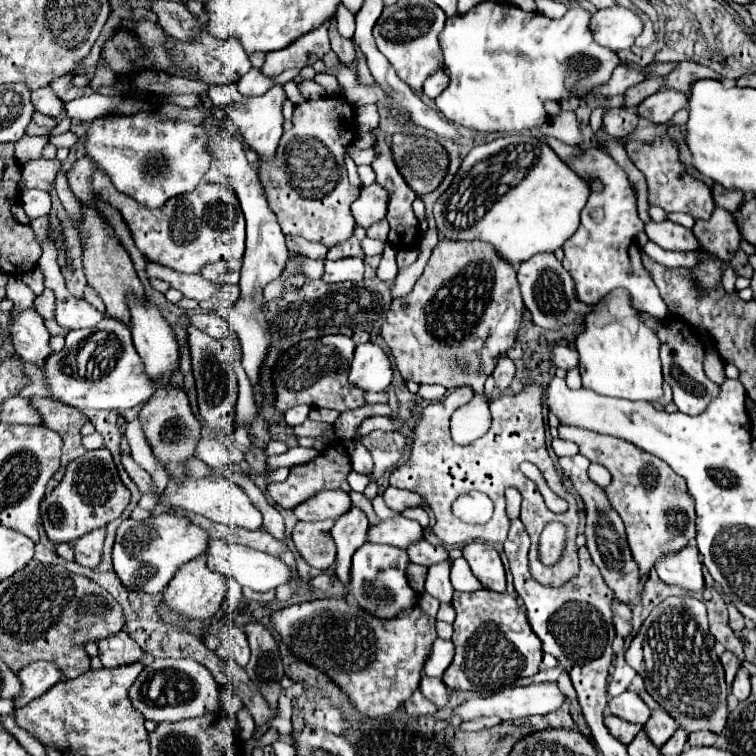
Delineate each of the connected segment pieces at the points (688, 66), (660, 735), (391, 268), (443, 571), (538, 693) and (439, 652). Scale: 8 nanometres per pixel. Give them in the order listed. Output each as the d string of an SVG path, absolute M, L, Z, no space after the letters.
M682 61L682 63L678 63L678 67L674 71L664 75L664 85L662 87L686 93L690 89L692 81L698 81L698 79L720 79L720 75L710 71L708 67L696 65L692 61Z
M660 707L652 711L648 723L644 725L644 731L648 733L648 737L652 739L652 743L656 747L662 747L674 735L676 729L678 729L676 721L666 711L662 711Z
M386 245L376 273L382 281L392 281L396 277L396 249L392 245Z
M442 561L436 563L428 569L428 577L426 577L426 593L430 593L432 597L436 597L438 601L450 603L454 589L450 585L450 561Z
M540 683L540 685L528 685L528 687L505 687L490 697L468 699L466 703L458 705L458 711L454 711L454 715L458 715L462 721L470 721L474 717L492 717L492 715L498 715L502 721L508 721L508 719L514 721L520 717L552 713L562 705L562 701L564 701L564 695L554 683Z
M436 639L434 645L432 645L432 651L428 655L428 661L424 665L424 673L428 677L442 677L442 673L450 665L452 657L454 657L454 645L452 645L452 641Z

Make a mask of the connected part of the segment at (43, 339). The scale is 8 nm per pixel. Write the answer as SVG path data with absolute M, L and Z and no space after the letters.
M28 307L24 311L12 309L8 333L12 337L12 345L16 353L38 367L42 367L46 357L52 353L48 345L50 333L46 331L44 319L34 307Z

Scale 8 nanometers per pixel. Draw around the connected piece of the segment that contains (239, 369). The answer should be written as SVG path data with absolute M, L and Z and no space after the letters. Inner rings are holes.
M236 359L232 361L232 367L234 367L234 373L238 377L238 383L240 383L240 397L238 397L238 411L236 411L236 423L252 423L254 419L254 413L256 413L256 403L254 403L254 395L252 395L252 385L246 377L246 371L244 367L240 365L240 361L236 363Z

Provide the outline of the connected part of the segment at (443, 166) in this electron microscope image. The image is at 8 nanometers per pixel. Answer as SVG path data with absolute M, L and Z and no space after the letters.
M396 133L392 137L392 155L400 175L418 197L434 191L448 169L444 147L428 137Z

